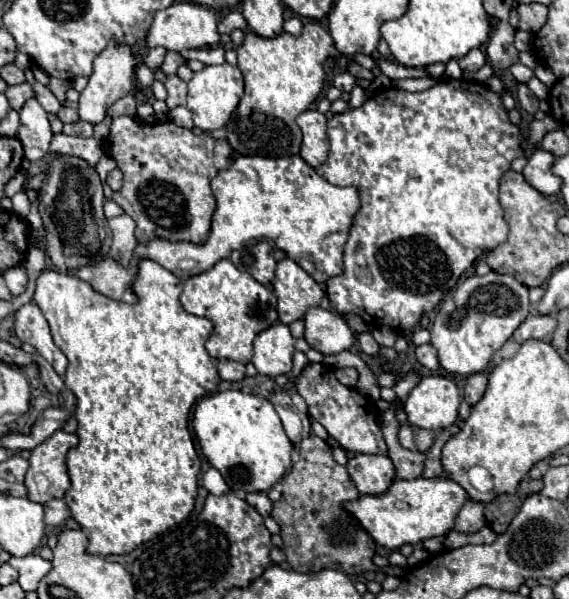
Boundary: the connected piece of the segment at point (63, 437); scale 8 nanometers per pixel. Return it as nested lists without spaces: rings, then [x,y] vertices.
[[[58,429],[50,439],[32,449],[30,469],[26,473],[28,499],[48,503],[54,497],[64,497],[70,487],[66,471],[66,453],[78,445],[76,433]]]

